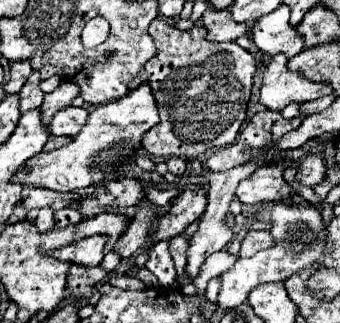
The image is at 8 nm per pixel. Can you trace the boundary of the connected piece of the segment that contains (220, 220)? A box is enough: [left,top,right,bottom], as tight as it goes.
[185,156,267,278]

